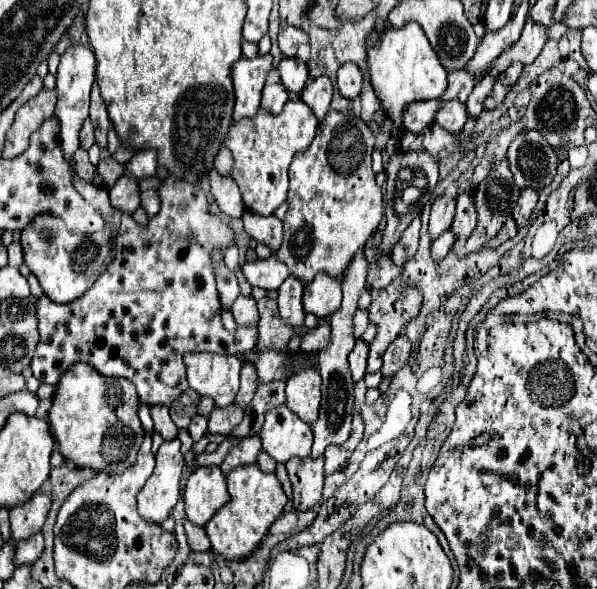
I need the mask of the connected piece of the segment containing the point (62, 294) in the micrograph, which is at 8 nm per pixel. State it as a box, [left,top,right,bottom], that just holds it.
[20,188,122,304]

